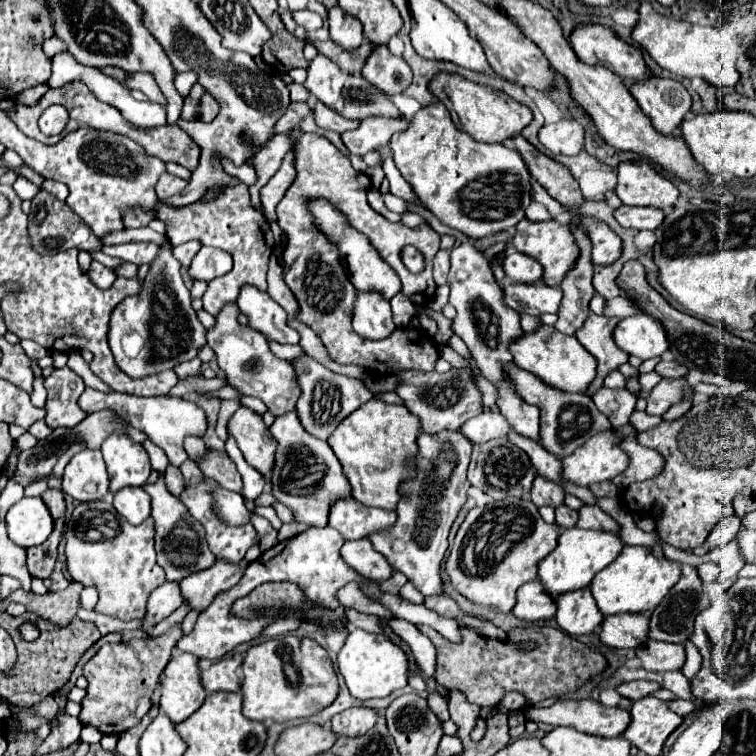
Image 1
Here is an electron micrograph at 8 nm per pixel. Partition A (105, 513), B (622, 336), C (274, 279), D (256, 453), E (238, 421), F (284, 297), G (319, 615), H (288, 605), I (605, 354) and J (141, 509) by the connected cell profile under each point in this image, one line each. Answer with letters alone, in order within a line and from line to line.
A
B
C F
D E
G H
I
J

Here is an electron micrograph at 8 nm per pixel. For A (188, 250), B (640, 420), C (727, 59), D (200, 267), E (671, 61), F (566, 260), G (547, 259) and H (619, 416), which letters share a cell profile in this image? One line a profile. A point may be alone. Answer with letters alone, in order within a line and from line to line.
A
B
C E
D
F G
H

